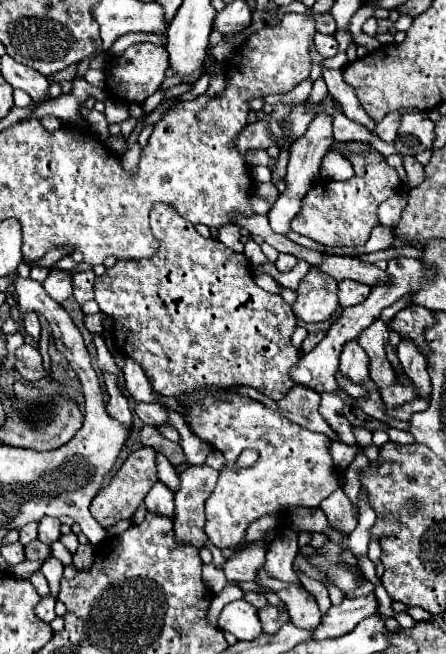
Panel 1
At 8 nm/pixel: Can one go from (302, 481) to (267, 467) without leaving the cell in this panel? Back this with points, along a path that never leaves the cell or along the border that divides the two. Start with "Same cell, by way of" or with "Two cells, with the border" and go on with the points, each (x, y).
Same cell, by way of (299, 473)

